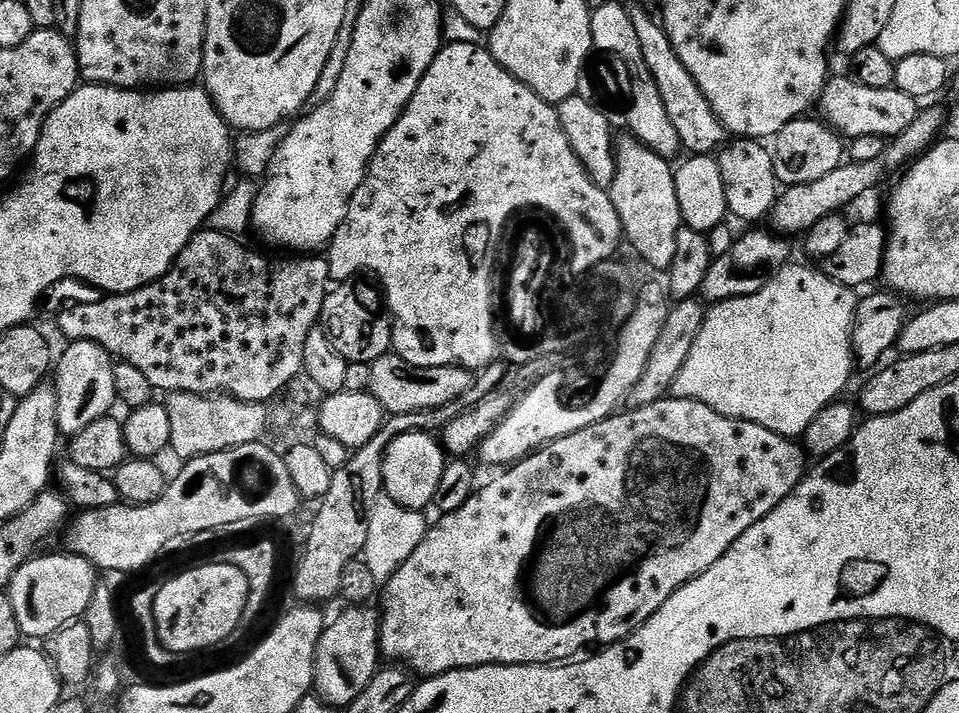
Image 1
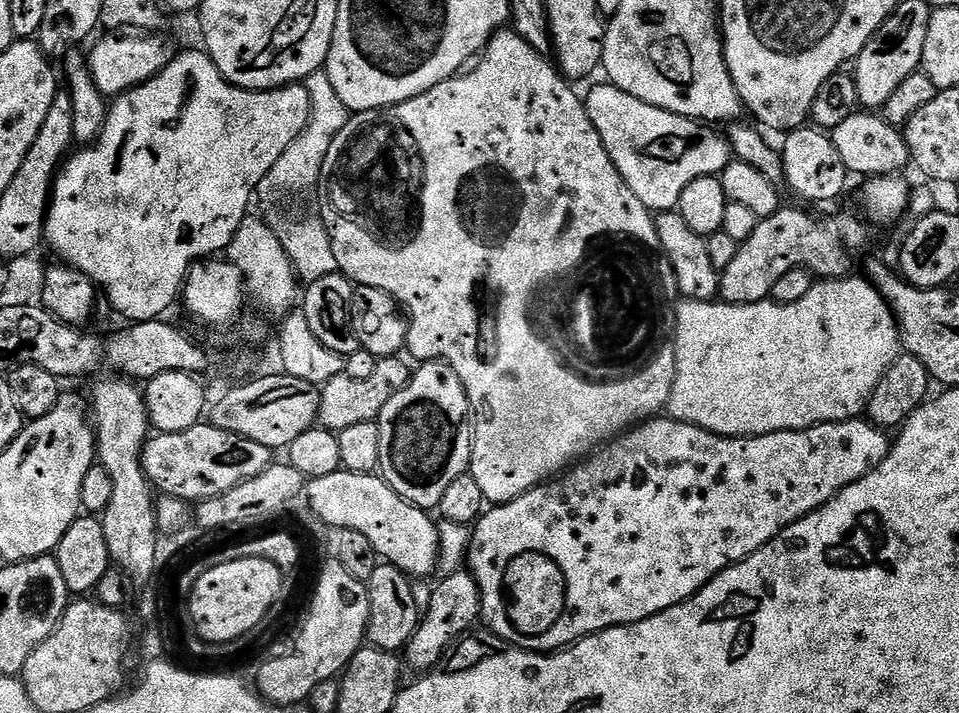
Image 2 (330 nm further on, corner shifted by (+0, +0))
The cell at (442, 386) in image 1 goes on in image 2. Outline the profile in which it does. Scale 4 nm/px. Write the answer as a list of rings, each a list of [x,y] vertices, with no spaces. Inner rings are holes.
[[[385,356],[377,359],[374,371],[366,378],[342,375],[327,380],[320,388],[319,427],[338,434],[362,422],[379,421],[386,402],[390,402],[390,398],[394,398],[398,390],[408,385],[410,367],[408,368],[407,363],[409,364],[409,361],[400,356]]]

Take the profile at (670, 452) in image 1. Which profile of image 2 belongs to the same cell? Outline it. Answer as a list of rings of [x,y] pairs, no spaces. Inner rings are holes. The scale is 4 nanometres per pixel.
[[[649,418],[615,437],[607,446],[593,451],[587,459],[565,471],[559,478],[531,488],[509,504],[489,507],[476,521],[472,528],[466,568],[480,587],[480,620],[483,627],[492,635],[499,636],[505,645],[547,654],[563,650],[607,628],[642,622],[670,606],[678,606],[683,600],[690,600],[694,593],[706,587],[724,568],[766,546],[789,524],[817,512],[843,488],[875,470],[888,456],[889,447],[889,433],[864,418],[843,420],[840,424],[817,424],[814,428],[803,428],[800,432],[775,432],[765,436],[719,436],[681,420]]]

